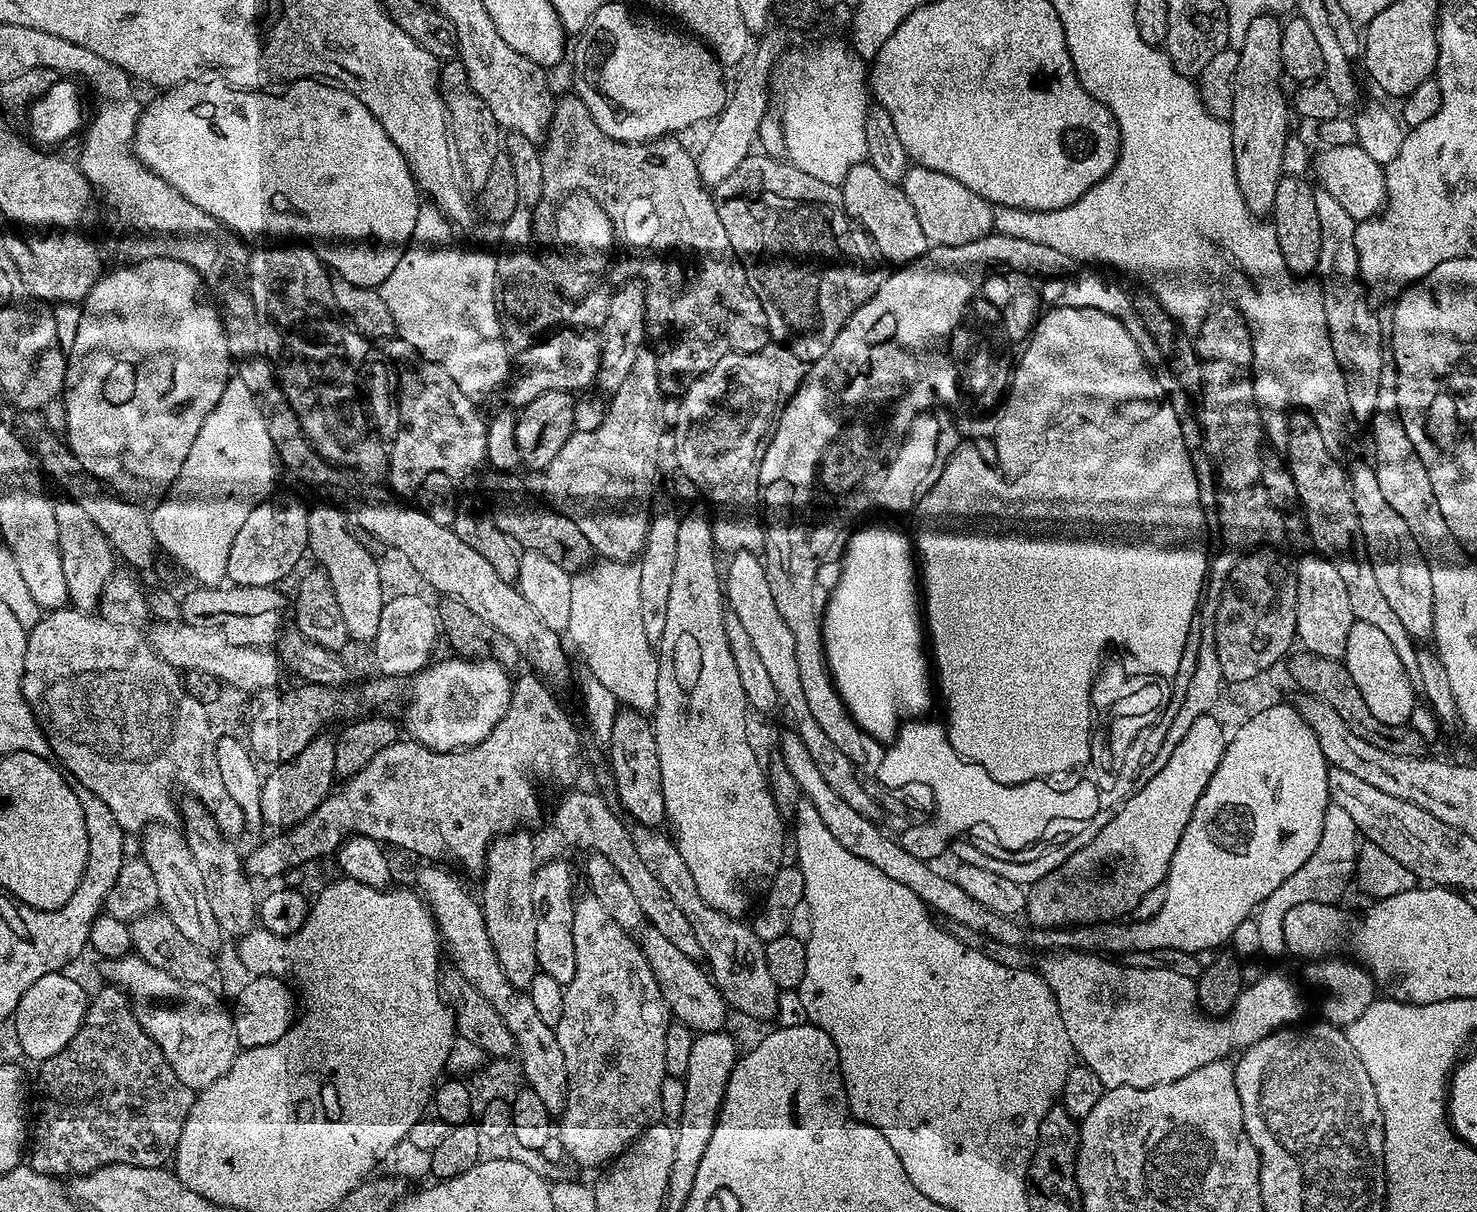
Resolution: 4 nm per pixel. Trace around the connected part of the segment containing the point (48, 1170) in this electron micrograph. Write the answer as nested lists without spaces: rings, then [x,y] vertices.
[[[107,986],[97,996],[93,995],[88,1001],[88,1009],[84,1015],[82,1026],[74,1038],[61,1052],[54,1054],[48,1060],[39,1065],[40,1068],[40,1113],[35,1113],[34,1123],[30,1128],[30,1163],[35,1172],[41,1172],[43,1176],[53,1178],[75,1178],[85,1176],[88,1172],[98,1170],[107,1164],[133,1164],[143,1168],[165,1167],[175,1157],[178,1138],[182,1134],[182,1126],[188,1117],[188,1111],[194,1099],[193,1089],[184,1085],[174,1074],[170,1062],[166,1062],[164,1051],[156,1045],[154,1038],[142,1030],[142,1026],[136,1022],[136,1010],[130,1003],[129,997],[123,988]]]

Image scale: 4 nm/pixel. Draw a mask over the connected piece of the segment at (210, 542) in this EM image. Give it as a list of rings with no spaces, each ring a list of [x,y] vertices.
[[[229,379],[222,398],[206,414],[206,422],[202,422],[178,478],[159,501],[161,504],[151,509],[148,521],[157,545],[174,556],[197,585],[223,585],[230,546],[234,546],[234,538],[250,510],[273,495],[276,468],[274,442],[270,442],[254,394],[241,380]]]

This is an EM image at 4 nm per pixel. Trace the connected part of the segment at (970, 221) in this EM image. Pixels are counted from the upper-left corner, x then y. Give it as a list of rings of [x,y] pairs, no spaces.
[[[909,167],[904,175],[902,187],[906,198],[910,198],[910,206],[914,206],[914,212],[918,214],[918,222],[926,233],[929,245],[966,246],[966,242],[974,242],[993,231],[993,205],[974,194],[974,190],[962,186],[962,182],[938,170]]]

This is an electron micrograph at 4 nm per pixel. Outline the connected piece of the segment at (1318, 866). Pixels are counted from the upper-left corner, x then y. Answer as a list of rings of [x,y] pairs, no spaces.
[[[1329,803],[1326,810],[1326,818],[1322,822],[1322,838],[1318,838],[1318,847],[1314,854],[1302,862],[1299,870],[1294,870],[1270,898],[1266,898],[1255,913],[1254,919],[1258,926],[1258,935],[1262,946],[1261,953],[1266,957],[1285,955],[1284,935],[1282,934],[1282,922],[1286,912],[1294,905],[1302,902],[1322,902],[1323,904],[1335,905],[1336,899],[1347,890],[1348,884],[1353,883],[1356,874],[1356,854],[1360,851],[1362,837],[1360,831],[1354,826],[1350,814],[1342,810],[1342,806]]]

